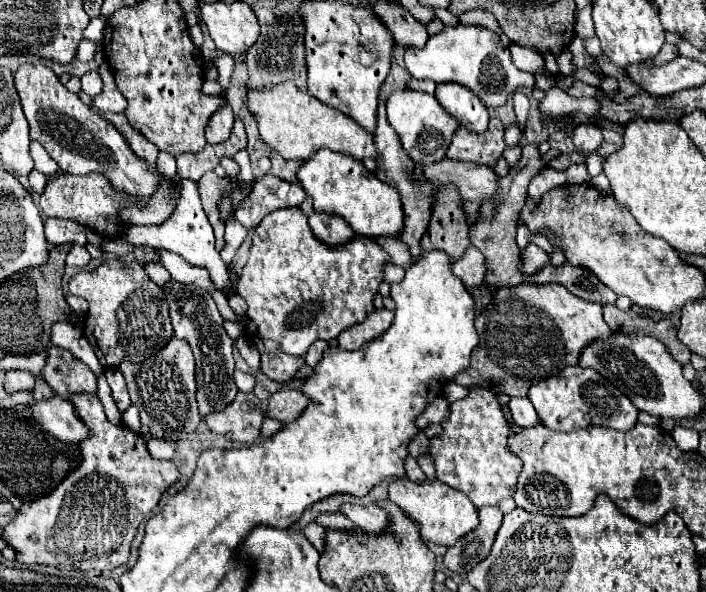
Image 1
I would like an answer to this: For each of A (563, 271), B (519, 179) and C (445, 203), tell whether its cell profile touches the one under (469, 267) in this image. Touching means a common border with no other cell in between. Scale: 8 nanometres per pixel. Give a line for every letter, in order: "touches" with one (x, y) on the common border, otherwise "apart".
A: apart
B: touches (483, 260)
C: touches (462, 253)

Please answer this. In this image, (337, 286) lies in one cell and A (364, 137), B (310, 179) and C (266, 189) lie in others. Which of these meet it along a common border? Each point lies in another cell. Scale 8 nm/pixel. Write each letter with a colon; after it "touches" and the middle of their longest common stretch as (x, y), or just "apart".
A: apart
B: touches (364, 235)
C: touches (273, 211)

